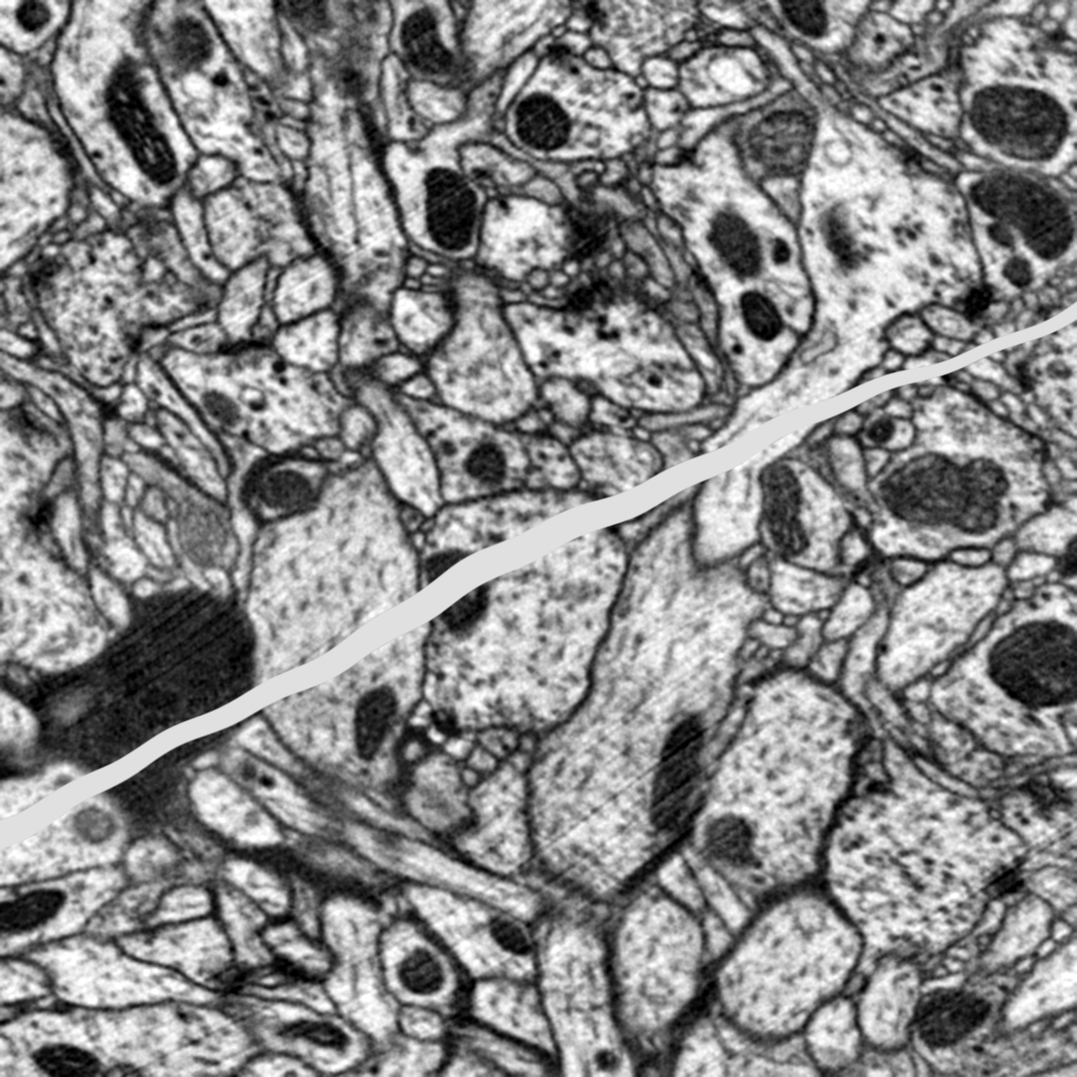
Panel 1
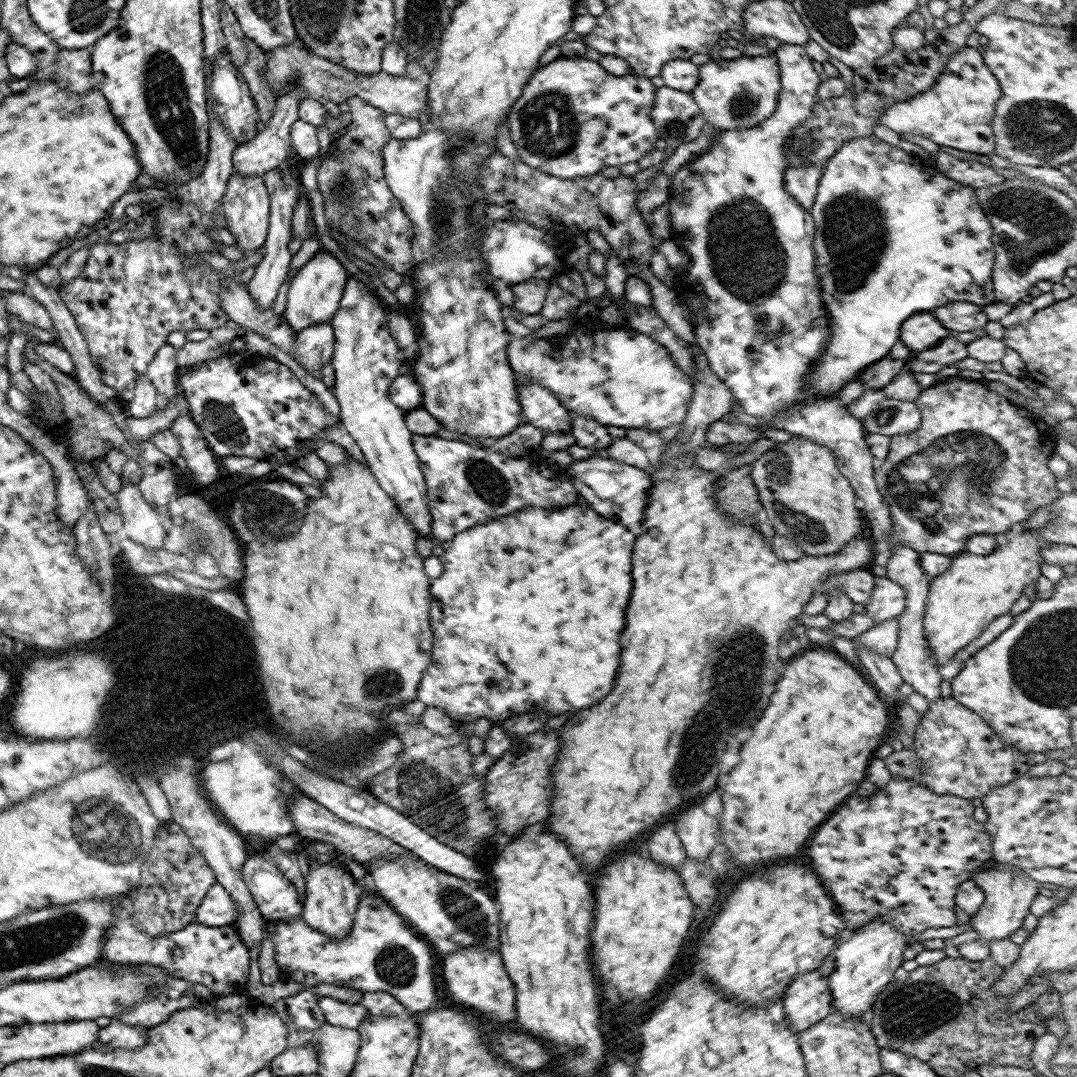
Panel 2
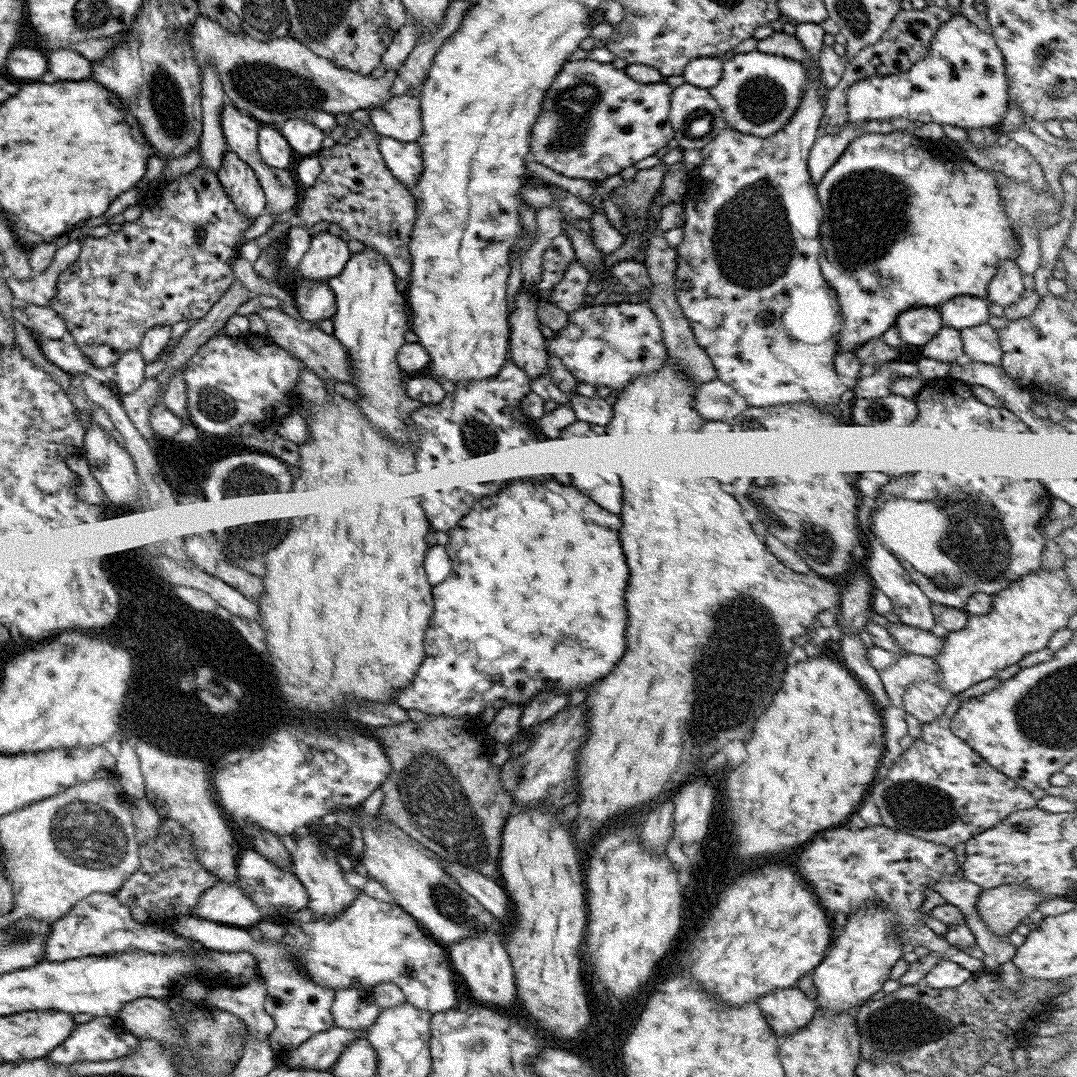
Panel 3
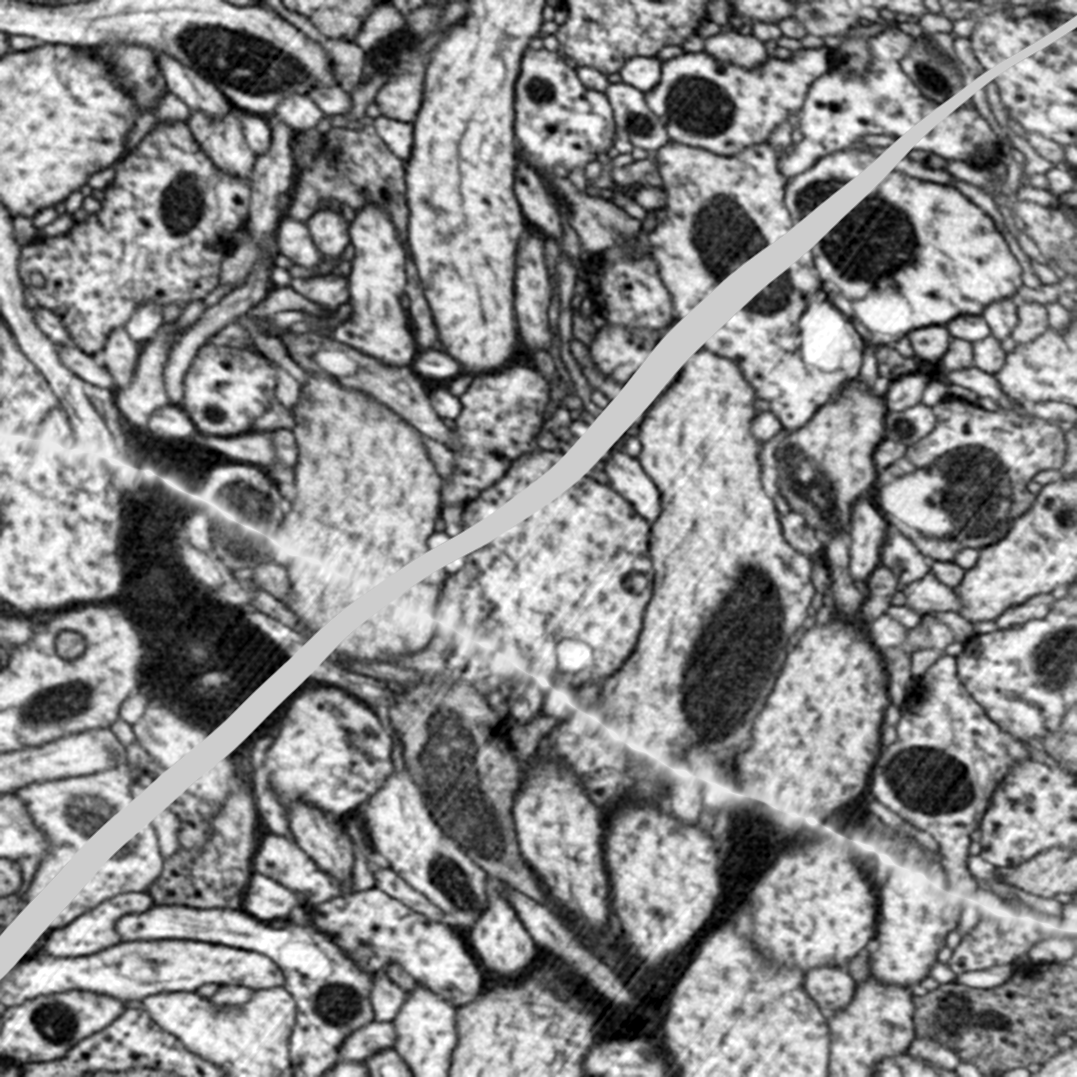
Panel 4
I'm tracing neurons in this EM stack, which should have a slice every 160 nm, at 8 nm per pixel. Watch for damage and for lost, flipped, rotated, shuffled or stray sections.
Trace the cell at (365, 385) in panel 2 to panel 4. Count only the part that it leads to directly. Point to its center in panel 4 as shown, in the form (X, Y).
(380, 327)

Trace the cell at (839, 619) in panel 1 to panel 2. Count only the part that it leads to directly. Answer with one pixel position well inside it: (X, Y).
(887, 601)

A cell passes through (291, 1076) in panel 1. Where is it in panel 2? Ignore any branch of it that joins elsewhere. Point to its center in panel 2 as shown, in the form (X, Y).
(293, 1062)

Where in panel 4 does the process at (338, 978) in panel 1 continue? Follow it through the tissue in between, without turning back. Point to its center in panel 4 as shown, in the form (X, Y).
(330, 846)

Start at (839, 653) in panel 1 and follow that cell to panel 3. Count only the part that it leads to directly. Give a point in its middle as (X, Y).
(909, 669)

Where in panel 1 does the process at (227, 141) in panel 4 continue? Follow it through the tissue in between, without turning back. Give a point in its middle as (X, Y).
(250, 220)

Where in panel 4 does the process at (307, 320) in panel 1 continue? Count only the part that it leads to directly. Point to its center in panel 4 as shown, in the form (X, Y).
(329, 292)

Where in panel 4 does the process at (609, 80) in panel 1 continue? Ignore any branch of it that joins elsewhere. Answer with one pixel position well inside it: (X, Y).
(559, 122)

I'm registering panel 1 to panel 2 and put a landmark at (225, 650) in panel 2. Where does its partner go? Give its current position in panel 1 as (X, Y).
(229, 645)

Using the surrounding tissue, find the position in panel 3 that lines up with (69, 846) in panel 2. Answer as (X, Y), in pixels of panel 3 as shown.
(48, 849)

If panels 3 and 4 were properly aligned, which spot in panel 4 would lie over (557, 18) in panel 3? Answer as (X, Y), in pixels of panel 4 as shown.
(524, 11)

